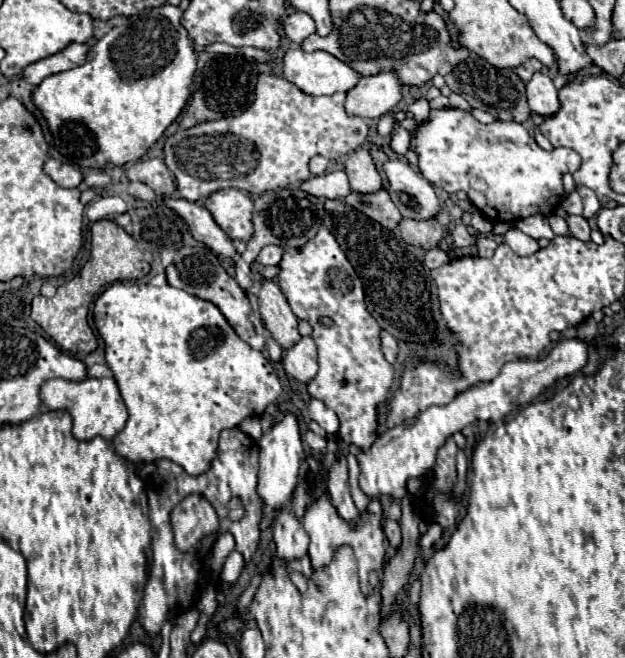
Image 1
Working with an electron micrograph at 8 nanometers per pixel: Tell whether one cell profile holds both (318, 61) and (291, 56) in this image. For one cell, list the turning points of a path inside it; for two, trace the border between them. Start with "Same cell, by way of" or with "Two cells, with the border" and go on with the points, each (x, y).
Same cell, by way of (318, 68)

